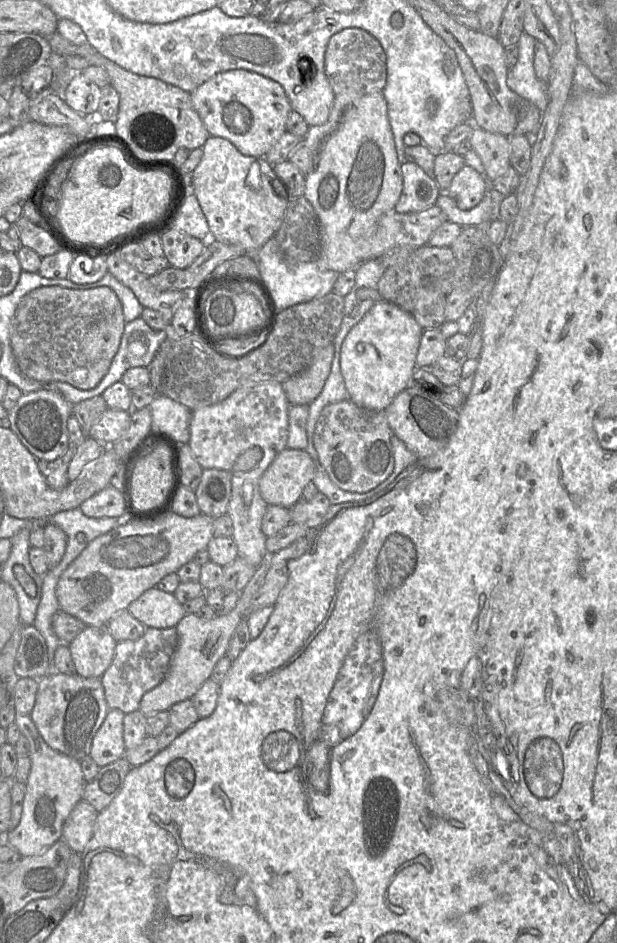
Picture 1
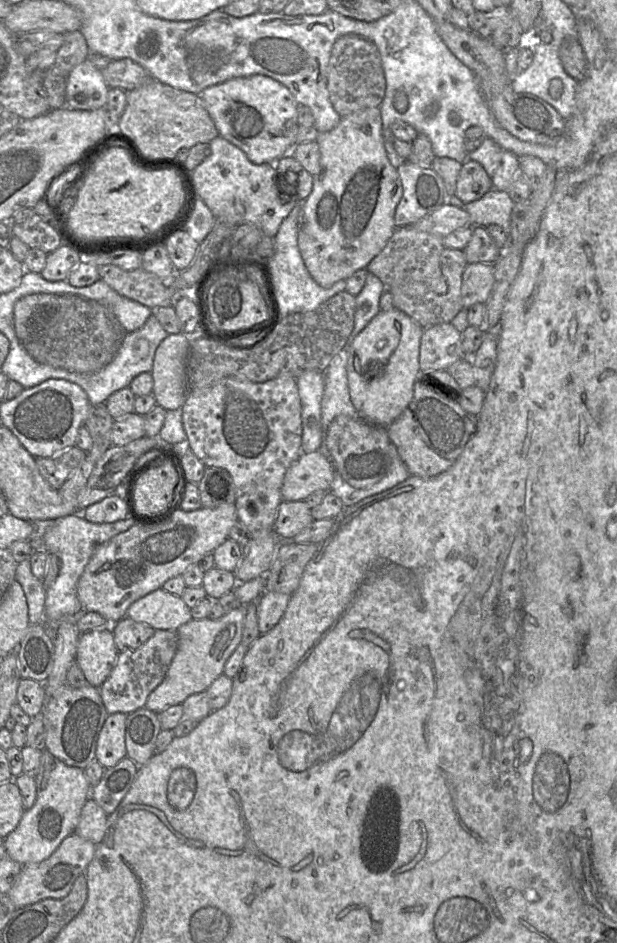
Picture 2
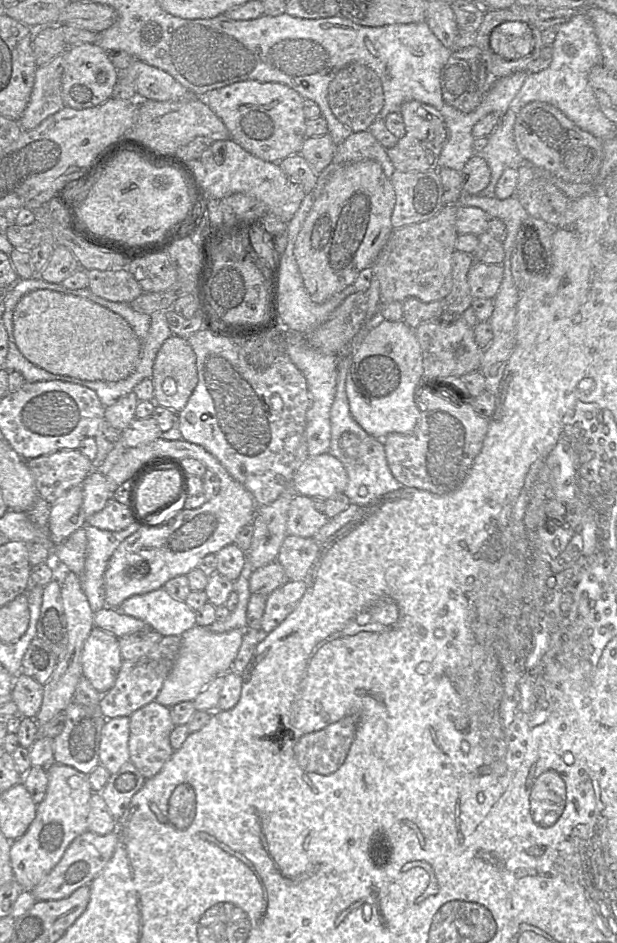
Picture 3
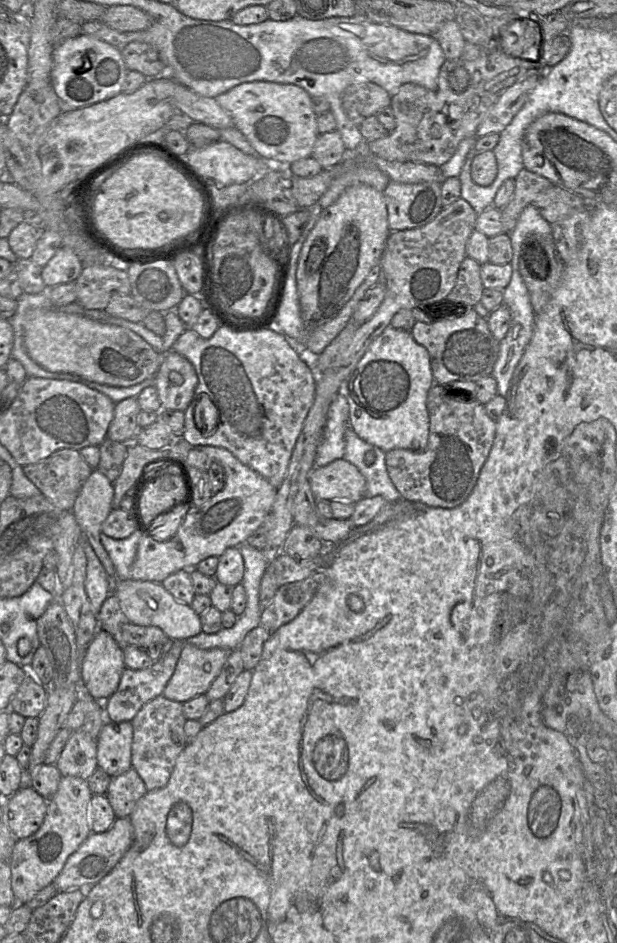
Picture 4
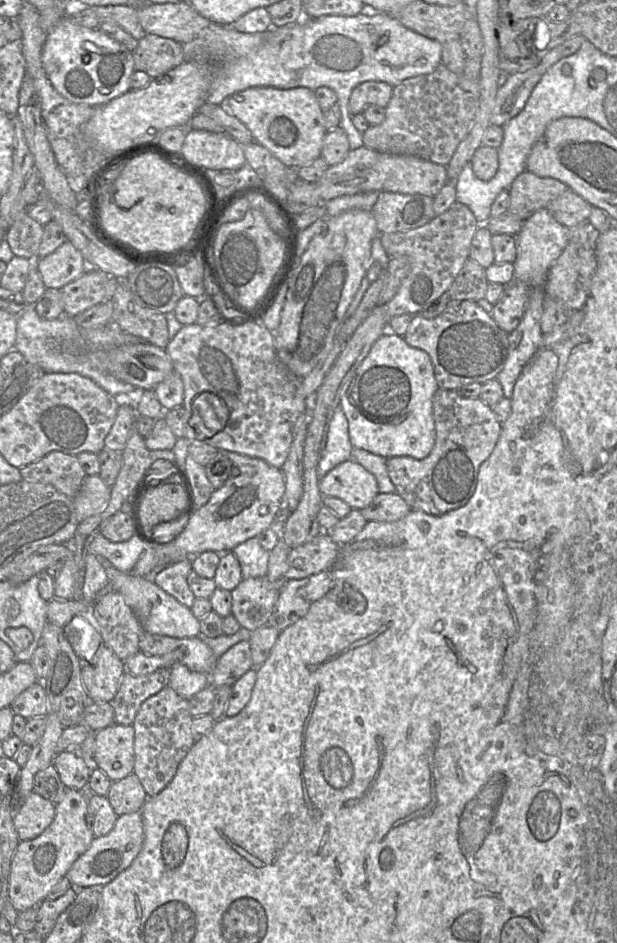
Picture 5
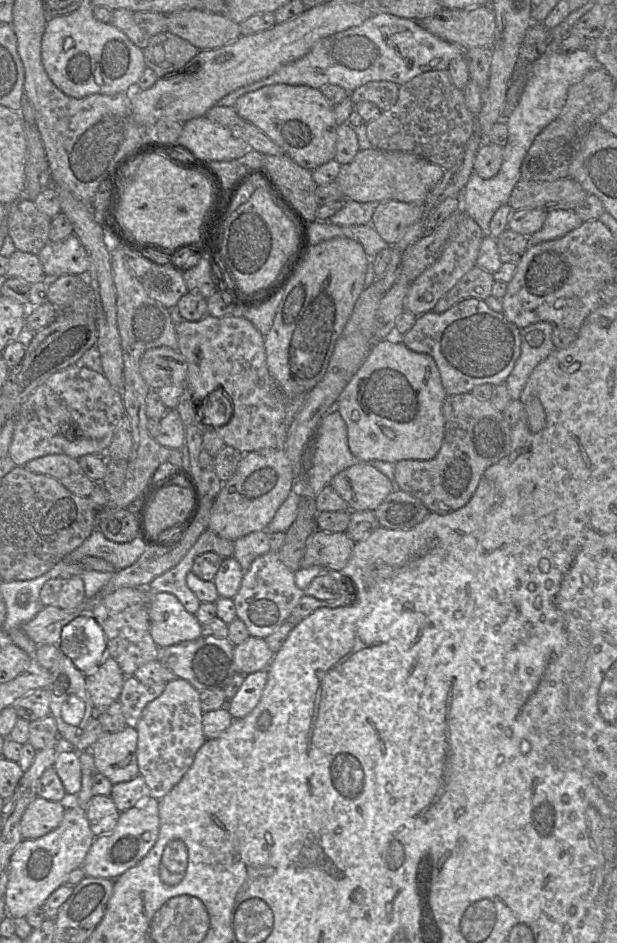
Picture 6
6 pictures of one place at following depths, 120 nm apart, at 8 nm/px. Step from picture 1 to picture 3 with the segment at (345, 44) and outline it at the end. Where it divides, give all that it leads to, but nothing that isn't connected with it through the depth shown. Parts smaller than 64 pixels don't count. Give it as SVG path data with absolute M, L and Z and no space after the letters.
M353 62L342 68L328 87L330 108L337 119L352 129L361 132L377 119L384 106L384 92L380 77L370 67Z

